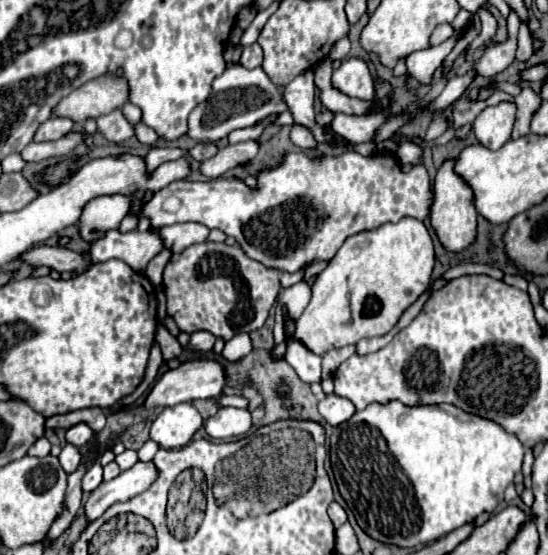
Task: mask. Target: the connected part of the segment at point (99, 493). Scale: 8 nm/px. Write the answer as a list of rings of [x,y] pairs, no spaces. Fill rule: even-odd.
[[[136,462],[130,470],[120,472],[114,480],[102,482],[88,498],[84,510],[88,520],[96,520],[104,514],[104,510],[116,502],[124,502],[156,482],[156,464],[150,462]]]

